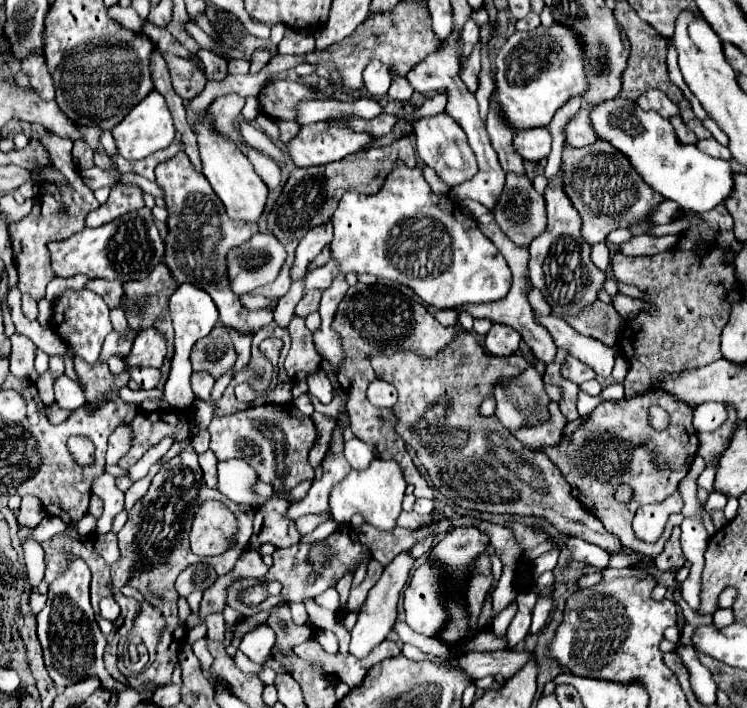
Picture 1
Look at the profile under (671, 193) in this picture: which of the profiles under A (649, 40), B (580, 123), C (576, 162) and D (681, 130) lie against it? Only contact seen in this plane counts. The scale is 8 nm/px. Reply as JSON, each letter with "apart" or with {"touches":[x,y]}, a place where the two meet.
{"A":{"touches":[626,96]},"B":{"touches":[590,123]},"C":{"touches":[632,167]},"D":{"touches":[676,136]}}

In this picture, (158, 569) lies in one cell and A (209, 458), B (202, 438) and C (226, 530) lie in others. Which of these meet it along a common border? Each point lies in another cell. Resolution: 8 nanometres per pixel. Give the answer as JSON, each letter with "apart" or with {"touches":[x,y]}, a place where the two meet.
{"A":{"touches":[202,475]},"B":{"touches":[194,449]},"C":{"touches":[212,499]}}

